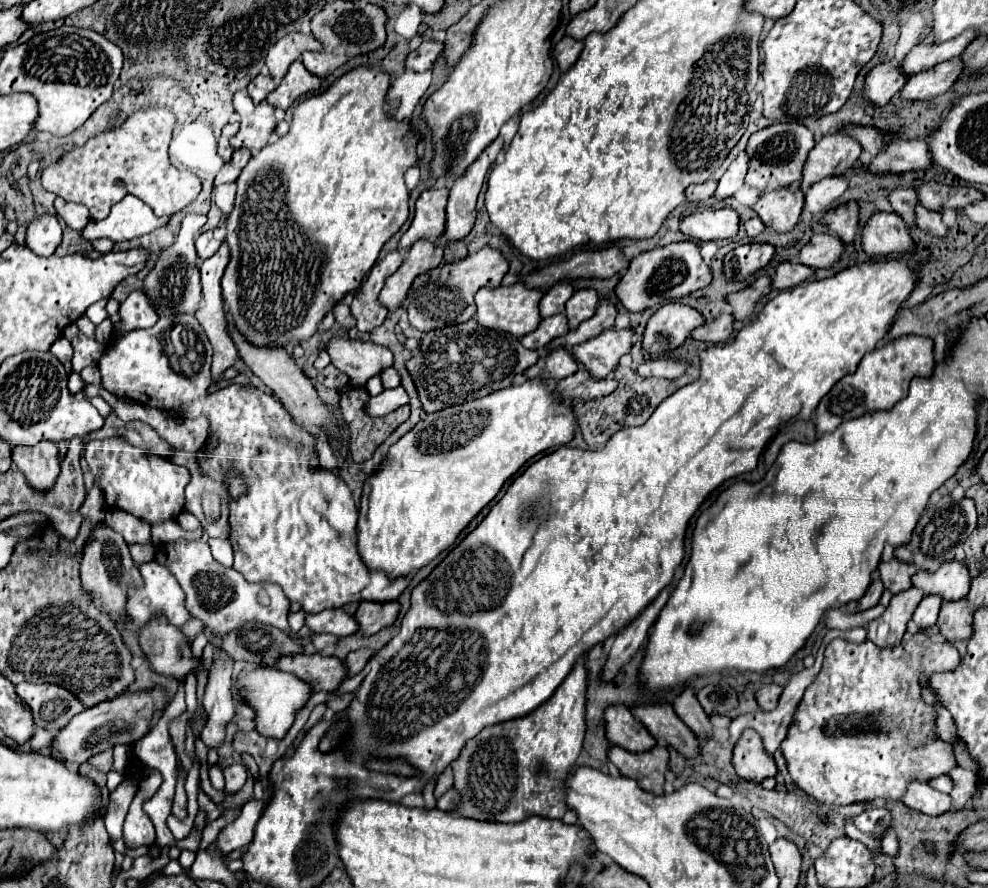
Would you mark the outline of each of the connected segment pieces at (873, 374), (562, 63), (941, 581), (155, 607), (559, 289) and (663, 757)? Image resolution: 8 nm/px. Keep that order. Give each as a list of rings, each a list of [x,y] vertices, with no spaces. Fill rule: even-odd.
[[[901,336],[893,342],[883,344],[883,348],[869,352],[855,374],[841,378],[831,392],[821,400],[815,410],[813,422],[817,426],[817,434],[833,432],[841,422],[859,418],[867,412],[891,410],[899,400],[907,396],[909,382],[913,378],[931,378],[935,368],[933,356],[933,340],[923,336]]]
[[[563,36],[553,48],[553,58],[559,64],[559,70],[567,72],[577,62],[581,50],[583,50],[583,42],[573,40],[571,36]]]
[[[945,562],[937,572],[917,572],[913,578],[913,586],[921,588],[927,596],[937,594],[943,600],[959,600],[969,592],[969,572],[963,562]]]
[[[147,562],[141,564],[141,576],[145,580],[143,588],[137,590],[129,590],[129,602],[127,602],[127,616],[131,618],[131,622],[135,626],[145,626],[145,622],[149,622],[153,616],[161,614],[167,618],[169,624],[181,628],[185,622],[191,620],[191,614],[185,608],[183,602],[183,590],[179,586],[179,582],[173,578],[173,574],[169,574],[169,570],[165,570],[165,566],[157,564],[157,562]]]
[[[559,282],[557,286],[553,286],[539,302],[541,318],[549,318],[565,312],[565,302],[571,298],[571,294],[573,294],[573,288],[567,282]]]
[[[659,742],[657,748],[643,752],[643,754],[633,754],[623,748],[613,748],[609,752],[609,760],[621,770],[623,776],[637,780],[637,784],[651,792],[651,794],[663,794],[663,784],[665,784],[665,774],[669,772],[669,748]]]

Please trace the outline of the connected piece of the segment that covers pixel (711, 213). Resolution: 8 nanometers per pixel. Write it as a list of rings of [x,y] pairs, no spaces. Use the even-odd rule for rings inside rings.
[[[733,208],[703,210],[681,220],[681,232],[693,240],[723,240],[739,232],[739,214]]]

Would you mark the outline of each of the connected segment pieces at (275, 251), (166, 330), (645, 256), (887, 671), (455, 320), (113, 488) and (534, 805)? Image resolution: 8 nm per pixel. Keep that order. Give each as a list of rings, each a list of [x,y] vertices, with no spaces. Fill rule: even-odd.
[[[359,66],[347,74],[343,74],[339,80],[335,80],[335,84],[315,96],[309,96],[305,100],[301,100],[293,112],[293,122],[291,122],[291,130],[287,136],[273,140],[267,148],[263,148],[261,152],[257,152],[249,164],[245,166],[245,170],[241,172],[241,176],[237,178],[237,200],[235,200],[235,208],[227,218],[227,244],[231,250],[231,260],[225,268],[223,280],[221,280],[221,290],[223,290],[223,304],[225,304],[225,312],[227,318],[231,320],[231,324],[235,326],[235,330],[253,346],[257,348],[285,348],[291,340],[297,342],[305,342],[309,340],[315,332],[319,322],[325,318],[327,312],[333,310],[333,306],[337,302],[341,302],[347,294],[355,292],[363,278],[367,276],[367,272],[373,268],[373,264],[379,258],[379,252],[383,248],[383,244],[405,224],[407,216],[409,216],[409,190],[405,186],[405,170],[413,164],[417,164],[417,154],[415,154],[415,146],[419,136],[413,134],[409,124],[401,124],[391,120],[385,110],[383,110],[383,98],[387,88],[391,86],[391,76],[381,72],[379,68],[365,68]]]
[[[181,314],[177,318],[159,318],[157,324],[151,328],[133,330],[117,336],[115,344],[105,350],[103,358],[99,360],[99,370],[103,376],[103,388],[111,394],[129,396],[143,406],[151,406],[163,412],[177,412],[189,420],[199,416],[205,416],[209,420],[209,436],[197,452],[197,460],[205,468],[207,476],[215,482],[221,482],[221,486],[227,490],[231,526],[229,542],[235,552],[233,568],[241,572],[245,580],[279,584],[285,596],[291,602],[299,602],[305,612],[341,608],[345,604],[363,600],[397,600],[399,594],[407,588],[409,576],[389,580],[383,572],[371,572],[365,568],[355,548],[357,506],[345,480],[339,474],[325,470],[319,464],[315,468],[311,466],[311,458],[317,458],[315,438],[295,422],[289,410],[281,406],[277,396],[267,394],[251,384],[239,388],[235,388],[235,384],[229,384],[209,394],[209,388],[213,384],[211,356],[213,348],[197,318]],[[213,440],[215,448],[209,450],[209,444]],[[229,470],[239,470],[245,480],[245,492],[239,498],[233,498],[229,492]]]
[[[677,242],[635,256],[629,262],[627,272],[621,276],[615,294],[629,312],[643,312],[647,308],[657,308],[661,304],[689,296],[691,292],[709,286],[709,282],[711,270],[703,262],[699,246],[695,242]]]
[[[917,632],[917,634],[905,634],[903,636],[903,642],[897,646],[897,648],[879,648],[875,646],[871,640],[865,640],[861,644],[851,644],[851,642],[845,642],[845,640],[833,640],[827,650],[825,650],[825,662],[823,662],[823,670],[821,674],[817,676],[817,680],[805,690],[805,696],[797,708],[797,718],[793,720],[793,726],[785,738],[785,742],[781,744],[781,750],[785,754],[785,760],[787,760],[787,768],[789,768],[789,774],[793,778],[793,782],[805,790],[809,796],[813,796],[821,806],[829,808],[829,810],[839,810],[843,806],[849,806],[849,804],[855,804],[855,802],[869,802],[869,800],[875,800],[875,798],[887,798],[887,800],[901,800],[907,792],[907,786],[911,782],[931,782],[933,778],[941,776],[941,774],[947,774],[951,772],[955,766],[957,766],[957,760],[955,760],[955,752],[951,748],[949,742],[941,740],[937,736],[937,710],[943,708],[943,704],[939,702],[937,694],[935,694],[935,704],[927,704],[921,696],[921,684],[919,684],[919,676],[925,676],[927,682],[933,674],[937,672],[949,672],[949,670],[955,670],[961,662],[961,656],[957,652],[957,648],[949,642],[933,642],[929,636],[925,636],[923,632]]]
[[[485,246],[479,252],[469,254],[467,258],[463,258],[459,262],[445,262],[439,268],[417,276],[407,294],[409,324],[413,328],[417,328],[419,332],[427,334],[437,328],[455,326],[455,324],[463,324],[463,322],[471,320],[475,316],[475,300],[473,300],[475,292],[483,286],[497,288],[501,284],[503,276],[507,274],[507,270],[509,270],[509,264],[501,256],[501,252]]]
[[[113,436],[85,444],[85,460],[99,482],[105,502],[111,510],[125,510],[149,524],[175,520],[185,504],[185,486],[191,482],[191,472],[161,456],[143,452],[139,446],[129,444],[125,438]]]
[[[579,660],[571,674],[555,690],[555,694],[537,710],[523,718],[487,726],[475,738],[471,738],[465,744],[465,750],[461,750],[461,756],[451,764],[455,776],[455,790],[461,798],[455,806],[455,814],[497,824],[517,824],[529,816],[563,818],[567,810],[565,778],[581,752],[585,734],[585,684],[587,672],[583,660]]]

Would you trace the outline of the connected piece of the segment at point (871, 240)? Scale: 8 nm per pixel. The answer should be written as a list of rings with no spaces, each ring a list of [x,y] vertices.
[[[881,212],[871,216],[863,228],[863,250],[869,256],[891,256],[905,252],[915,254],[917,244],[909,236],[905,222],[895,212]]]

